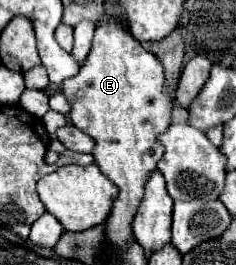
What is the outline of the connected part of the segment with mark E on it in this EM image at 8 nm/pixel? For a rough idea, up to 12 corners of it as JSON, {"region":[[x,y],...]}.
{"region":[[119,22],[97,24],[63,82],[73,126],[117,184],[123,248],[171,126],[163,64]]}

